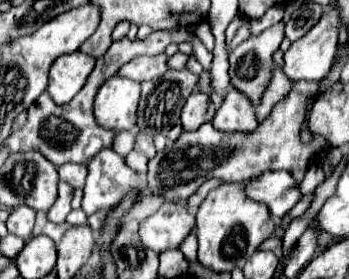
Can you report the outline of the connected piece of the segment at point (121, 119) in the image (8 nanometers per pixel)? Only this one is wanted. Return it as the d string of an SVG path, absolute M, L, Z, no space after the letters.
M112 75L102 83L94 99L94 117L100 127L112 131L130 131L136 123L140 83Z

